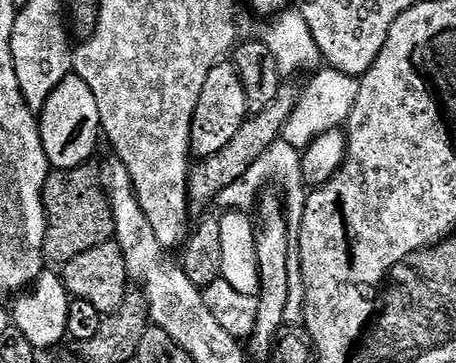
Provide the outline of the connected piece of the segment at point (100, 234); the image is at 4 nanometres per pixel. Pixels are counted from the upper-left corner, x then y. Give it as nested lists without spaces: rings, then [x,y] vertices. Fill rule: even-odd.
[[[87,163],[81,168],[53,171],[44,187],[44,209],[48,215],[44,254],[57,266],[68,264],[78,258],[78,254],[86,254],[86,250],[94,250],[94,246],[109,243],[116,235],[112,202],[104,191],[101,173],[92,167]]]

